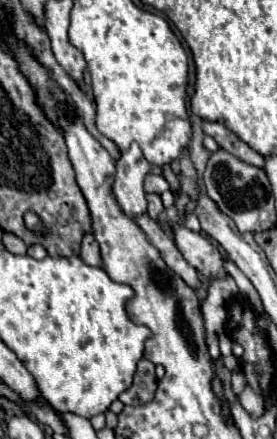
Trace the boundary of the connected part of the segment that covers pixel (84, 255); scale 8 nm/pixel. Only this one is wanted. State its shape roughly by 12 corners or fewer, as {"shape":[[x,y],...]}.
{"shape":[[92,234],[82,240],[80,258],[90,266],[102,266],[100,246]]}

